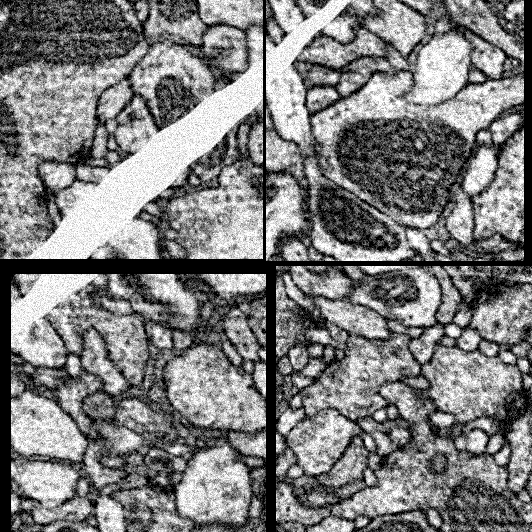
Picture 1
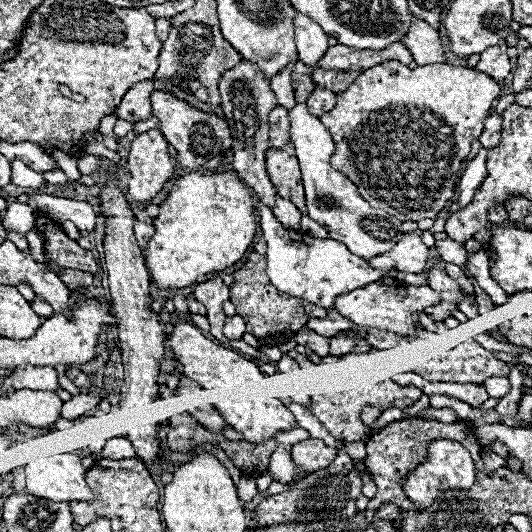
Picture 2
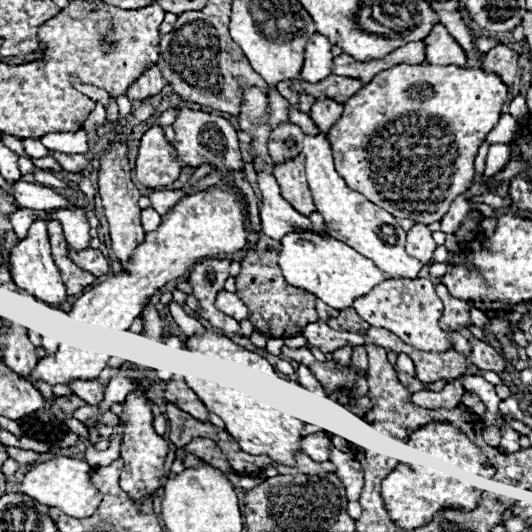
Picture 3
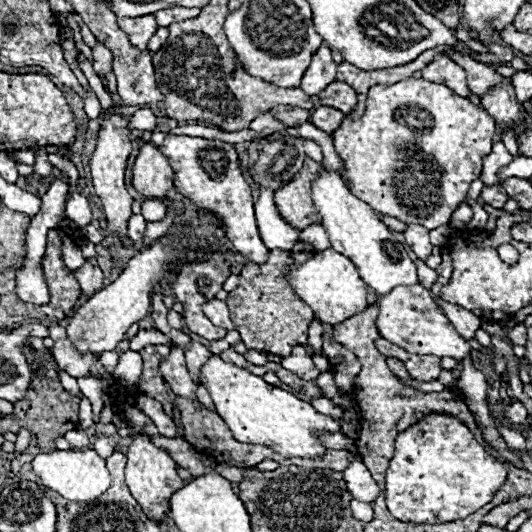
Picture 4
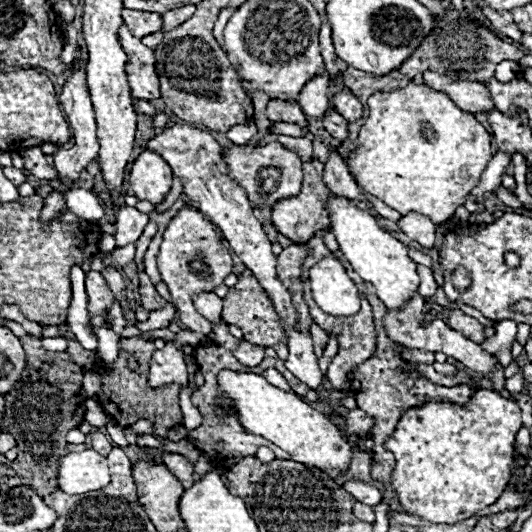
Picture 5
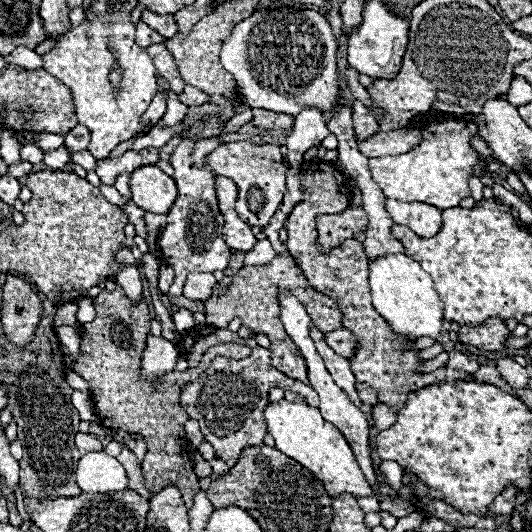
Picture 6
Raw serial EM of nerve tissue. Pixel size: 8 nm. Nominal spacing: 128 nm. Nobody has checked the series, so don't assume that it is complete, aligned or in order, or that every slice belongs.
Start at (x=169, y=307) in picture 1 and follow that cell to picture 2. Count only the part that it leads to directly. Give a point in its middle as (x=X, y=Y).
(x=63, y=210)

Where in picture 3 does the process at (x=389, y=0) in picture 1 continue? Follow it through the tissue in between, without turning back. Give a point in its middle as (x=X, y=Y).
(x=440, y=48)

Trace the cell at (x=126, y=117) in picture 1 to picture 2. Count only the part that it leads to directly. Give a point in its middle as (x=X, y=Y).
(x=150, y=166)

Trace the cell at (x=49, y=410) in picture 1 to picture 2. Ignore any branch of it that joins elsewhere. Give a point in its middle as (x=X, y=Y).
(x=34, y=408)

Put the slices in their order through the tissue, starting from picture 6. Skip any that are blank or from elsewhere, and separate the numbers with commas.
6, 5, 4, 3, 2, 1

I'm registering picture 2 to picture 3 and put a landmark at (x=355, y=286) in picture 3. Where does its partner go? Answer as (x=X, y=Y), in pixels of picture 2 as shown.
(x=345, y=285)

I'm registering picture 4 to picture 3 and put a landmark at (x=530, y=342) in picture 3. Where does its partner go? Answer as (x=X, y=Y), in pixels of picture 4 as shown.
(x=529, y=344)

